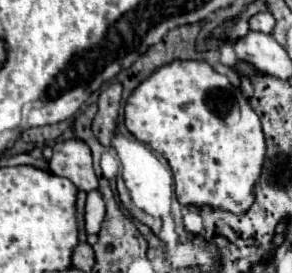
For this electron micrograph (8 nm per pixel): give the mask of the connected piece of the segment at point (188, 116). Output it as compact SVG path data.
M173 60L173 62L169 62L169 64L159 66L159 68L157 68L149 78L145 78L145 80L131 92L131 96L127 98L127 104L125 104L125 128L127 128L139 142L151 146L155 152L159 152L161 156L165 156L165 160L169 162L169 166L171 166L171 170L173 170L177 200L179 200L183 206L203 206L203 204L209 204L211 208L223 208L223 210L241 214L241 212L245 212L245 210L253 204L253 184L255 184L255 180L259 178L261 166L263 166L263 162L265 162L265 138L263 138L263 130L261 130L261 124L259 124L257 114L253 112L253 108L249 106L249 102L247 102L247 98L241 94L241 90L237 92L237 88L229 82L229 78L227 78L227 76L221 76L219 72L215 72L209 62L205 62L205 60Z

